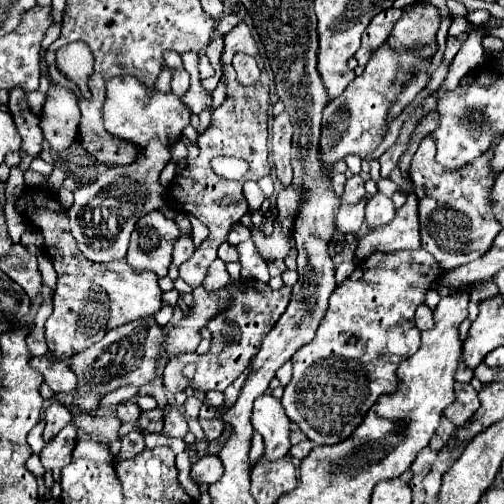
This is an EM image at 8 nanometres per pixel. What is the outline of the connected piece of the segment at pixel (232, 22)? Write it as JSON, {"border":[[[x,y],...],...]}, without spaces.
{"border":[[[228,13],[228,15],[224,15],[222,19],[218,19],[216,31],[218,31],[220,35],[226,35],[232,27],[236,27],[236,23],[240,23],[240,17],[238,17],[236,13]]]}

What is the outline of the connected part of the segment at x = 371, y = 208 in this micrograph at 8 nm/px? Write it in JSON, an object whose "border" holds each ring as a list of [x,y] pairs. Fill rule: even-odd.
{"border":[[[376,193],[370,197],[370,201],[366,205],[366,223],[370,229],[390,223],[394,219],[394,215],[396,215],[396,207],[390,197],[386,197],[382,193]]]}

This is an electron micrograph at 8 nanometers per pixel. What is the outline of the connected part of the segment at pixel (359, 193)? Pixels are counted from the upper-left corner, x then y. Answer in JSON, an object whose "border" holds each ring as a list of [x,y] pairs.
{"border":[[[356,173],[356,175],[352,175],[352,177],[348,179],[346,191],[344,191],[344,195],[342,195],[340,201],[342,201],[342,203],[356,203],[356,201],[360,201],[364,195],[366,195],[364,179]]]}

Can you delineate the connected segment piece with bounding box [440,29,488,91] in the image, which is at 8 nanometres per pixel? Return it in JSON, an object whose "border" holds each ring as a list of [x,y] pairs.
{"border":[[[478,29],[470,31],[470,37],[466,39],[466,43],[462,45],[462,49],[456,53],[452,67],[448,71],[448,77],[442,83],[442,91],[452,91],[458,87],[460,79],[468,73],[474,73],[478,67],[482,67],[486,63],[486,51],[482,47],[482,37],[484,34]]]}

